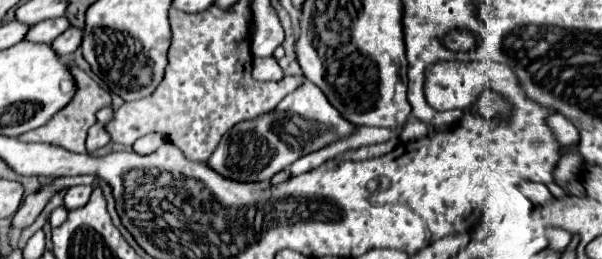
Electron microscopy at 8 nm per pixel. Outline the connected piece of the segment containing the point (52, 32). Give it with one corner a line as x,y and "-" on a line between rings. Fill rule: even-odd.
66,16
50,18
50,20
44,20
44,22
36,24
36,26
32,26
30,32
26,34
26,40
34,40
34,42
54,42
68,28
70,28
70,22
66,20

